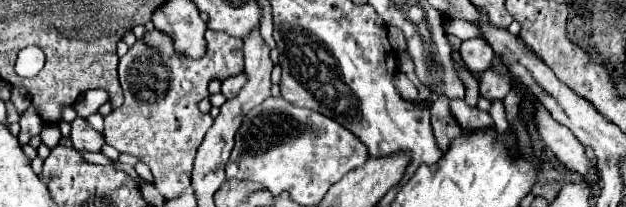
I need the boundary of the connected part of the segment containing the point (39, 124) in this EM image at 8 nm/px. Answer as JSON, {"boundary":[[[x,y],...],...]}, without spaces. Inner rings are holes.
{"boundary":[[[29,106],[23,114],[21,114],[21,134],[19,134],[19,144],[27,144],[31,140],[31,136],[37,136],[43,128],[43,120],[37,116],[35,108]]]}

